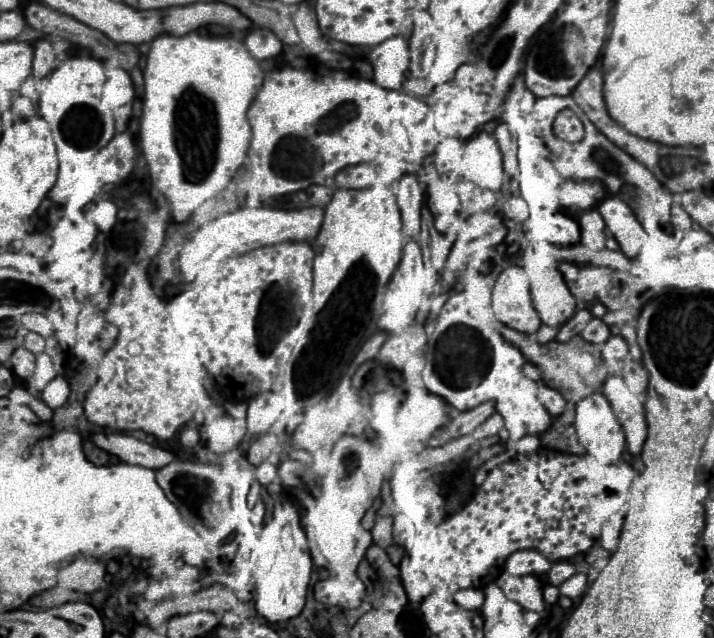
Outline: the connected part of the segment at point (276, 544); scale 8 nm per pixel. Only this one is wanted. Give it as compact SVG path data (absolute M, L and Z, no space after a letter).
M284 500L274 506L272 520L262 526L258 532L258 542L254 544L258 554L256 568L256 610L268 622L286 622L296 618L306 602L306 592L312 574L312 558L306 542L306 534L300 524L298 508Z

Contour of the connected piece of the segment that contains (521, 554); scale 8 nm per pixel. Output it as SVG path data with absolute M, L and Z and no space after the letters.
M518 550L506 560L506 572L512 576L528 574L546 574L552 568L552 562L536 550Z

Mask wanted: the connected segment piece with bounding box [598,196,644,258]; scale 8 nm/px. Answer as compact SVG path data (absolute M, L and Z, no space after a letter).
M610 196L598 204L598 212L604 216L608 232L618 240L620 250L628 258L634 258L642 246L644 230L632 214L632 210L628 208L628 204L624 204L616 196Z

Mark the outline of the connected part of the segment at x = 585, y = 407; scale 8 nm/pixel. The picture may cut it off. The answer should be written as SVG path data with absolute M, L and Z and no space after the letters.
M596 392L596 394L588 396L588 398L580 400L576 404L574 412L574 422L572 422L570 432L568 432L570 446L568 446L568 452L560 452L560 454L592 456L602 466L609 466L619 462L624 446L626 446L628 451L628 444L626 444L626 434L622 432L622 426L618 424L618 420L616 420L606 396L602 392Z

